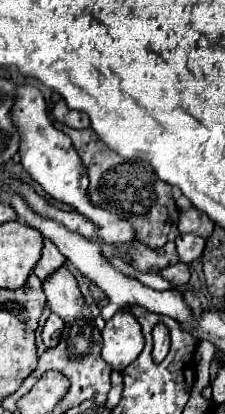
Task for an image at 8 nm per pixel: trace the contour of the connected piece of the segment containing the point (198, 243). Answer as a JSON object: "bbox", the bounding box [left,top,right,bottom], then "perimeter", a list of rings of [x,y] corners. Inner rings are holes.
{"bbox":[175,234,206,263],"perimeter":[[[181,234],[175,240],[180,263],[192,263],[202,256],[206,240],[194,234]]]}

